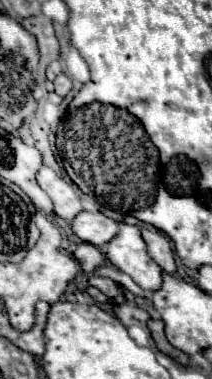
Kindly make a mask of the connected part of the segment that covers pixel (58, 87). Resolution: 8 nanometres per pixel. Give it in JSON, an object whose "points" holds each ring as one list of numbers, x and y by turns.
{"points":[[63,73,57,75,57,79,55,79,53,83,55,83,55,93,61,95,61,97,65,97,65,95,71,91,71,87,73,87,73,85,71,85,71,79,69,79,67,75,63,75]]}

